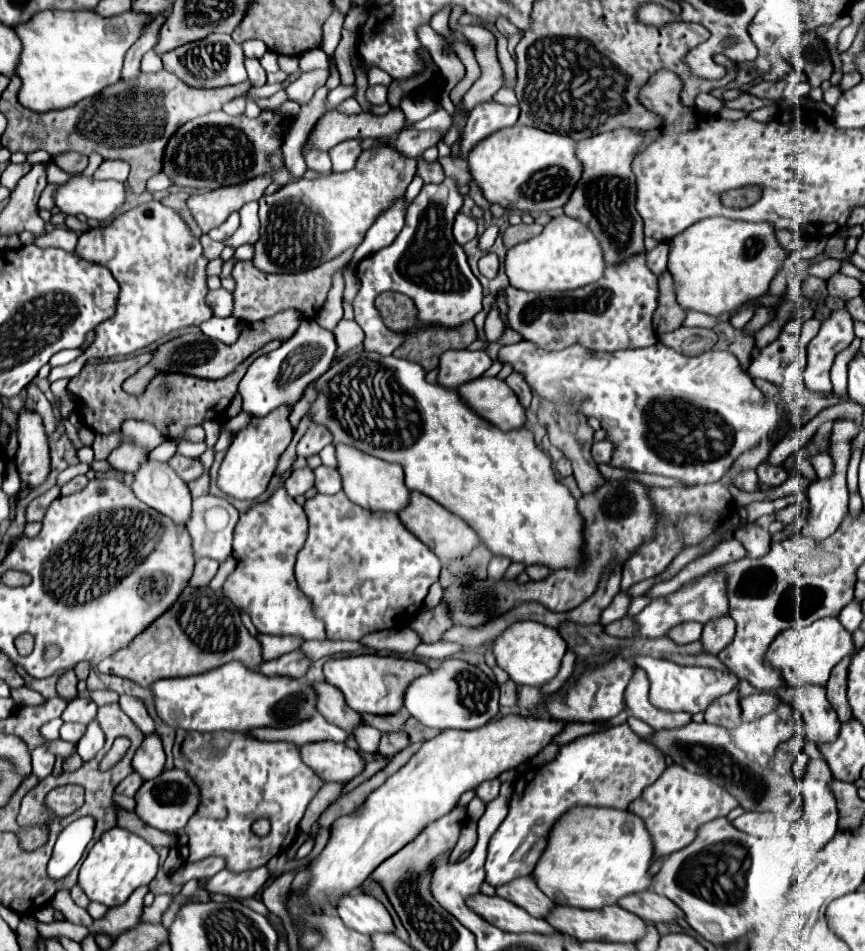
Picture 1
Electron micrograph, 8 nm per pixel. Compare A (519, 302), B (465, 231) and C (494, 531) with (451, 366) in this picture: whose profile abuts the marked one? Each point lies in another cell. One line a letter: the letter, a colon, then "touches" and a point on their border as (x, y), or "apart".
A: apart
B: apart
C: touches (445, 387)

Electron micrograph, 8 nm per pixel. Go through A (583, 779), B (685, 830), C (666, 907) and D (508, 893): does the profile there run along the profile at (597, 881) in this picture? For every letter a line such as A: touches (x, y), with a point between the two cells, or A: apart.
A: touches (564, 813)
B: touches (646, 828)
C: touches (632, 893)
D: touches (541, 890)

